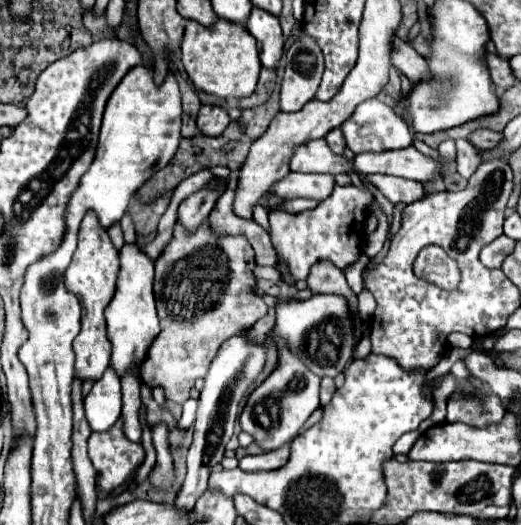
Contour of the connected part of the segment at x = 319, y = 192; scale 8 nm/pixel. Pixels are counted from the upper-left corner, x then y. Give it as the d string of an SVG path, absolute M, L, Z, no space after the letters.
M289 173L283 181L273 185L273 193L279 197L295 199L295 197L309 197L323 201L333 193L335 177L329 173Z

